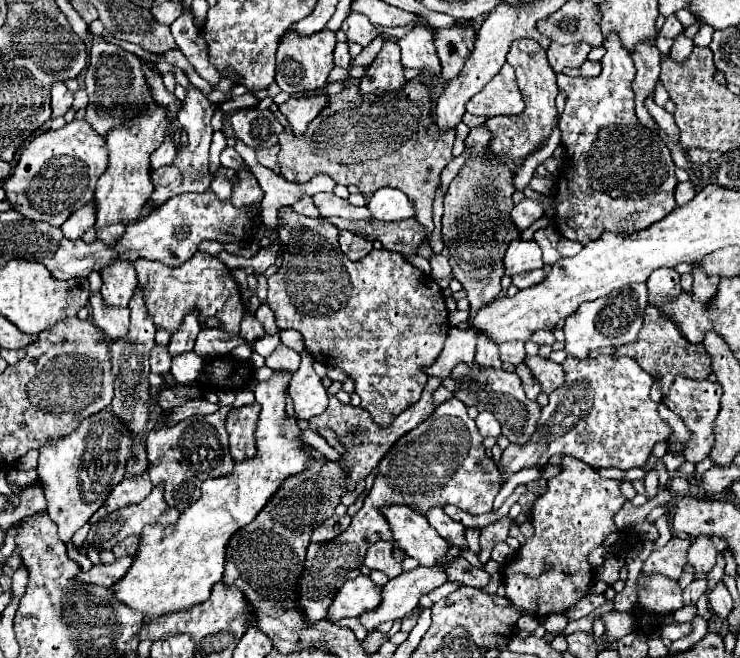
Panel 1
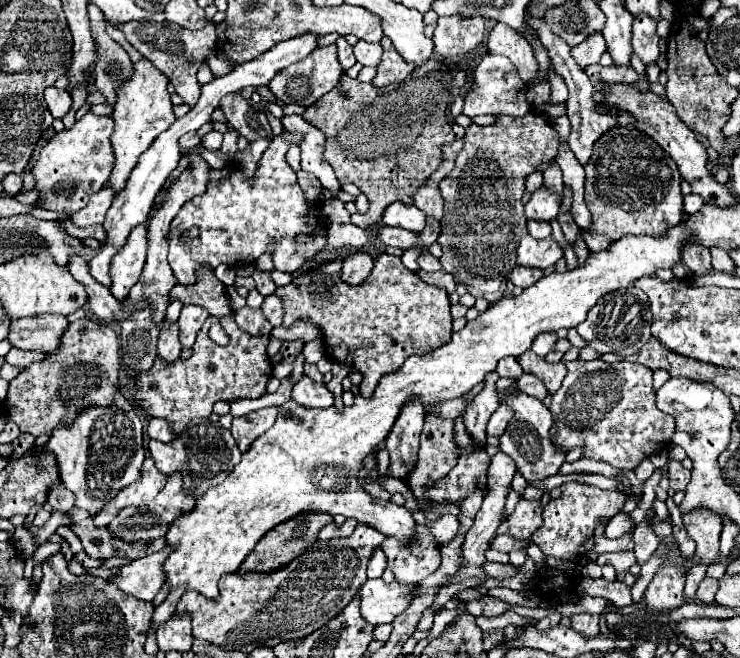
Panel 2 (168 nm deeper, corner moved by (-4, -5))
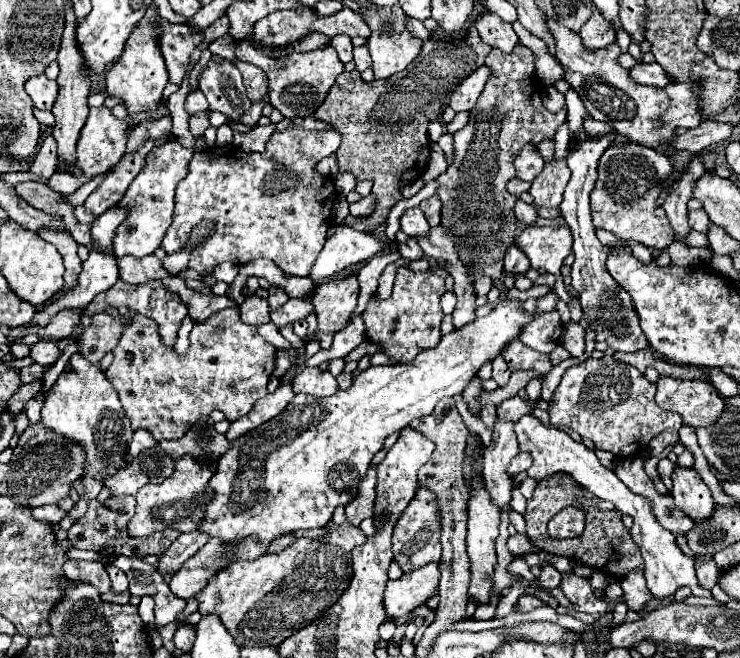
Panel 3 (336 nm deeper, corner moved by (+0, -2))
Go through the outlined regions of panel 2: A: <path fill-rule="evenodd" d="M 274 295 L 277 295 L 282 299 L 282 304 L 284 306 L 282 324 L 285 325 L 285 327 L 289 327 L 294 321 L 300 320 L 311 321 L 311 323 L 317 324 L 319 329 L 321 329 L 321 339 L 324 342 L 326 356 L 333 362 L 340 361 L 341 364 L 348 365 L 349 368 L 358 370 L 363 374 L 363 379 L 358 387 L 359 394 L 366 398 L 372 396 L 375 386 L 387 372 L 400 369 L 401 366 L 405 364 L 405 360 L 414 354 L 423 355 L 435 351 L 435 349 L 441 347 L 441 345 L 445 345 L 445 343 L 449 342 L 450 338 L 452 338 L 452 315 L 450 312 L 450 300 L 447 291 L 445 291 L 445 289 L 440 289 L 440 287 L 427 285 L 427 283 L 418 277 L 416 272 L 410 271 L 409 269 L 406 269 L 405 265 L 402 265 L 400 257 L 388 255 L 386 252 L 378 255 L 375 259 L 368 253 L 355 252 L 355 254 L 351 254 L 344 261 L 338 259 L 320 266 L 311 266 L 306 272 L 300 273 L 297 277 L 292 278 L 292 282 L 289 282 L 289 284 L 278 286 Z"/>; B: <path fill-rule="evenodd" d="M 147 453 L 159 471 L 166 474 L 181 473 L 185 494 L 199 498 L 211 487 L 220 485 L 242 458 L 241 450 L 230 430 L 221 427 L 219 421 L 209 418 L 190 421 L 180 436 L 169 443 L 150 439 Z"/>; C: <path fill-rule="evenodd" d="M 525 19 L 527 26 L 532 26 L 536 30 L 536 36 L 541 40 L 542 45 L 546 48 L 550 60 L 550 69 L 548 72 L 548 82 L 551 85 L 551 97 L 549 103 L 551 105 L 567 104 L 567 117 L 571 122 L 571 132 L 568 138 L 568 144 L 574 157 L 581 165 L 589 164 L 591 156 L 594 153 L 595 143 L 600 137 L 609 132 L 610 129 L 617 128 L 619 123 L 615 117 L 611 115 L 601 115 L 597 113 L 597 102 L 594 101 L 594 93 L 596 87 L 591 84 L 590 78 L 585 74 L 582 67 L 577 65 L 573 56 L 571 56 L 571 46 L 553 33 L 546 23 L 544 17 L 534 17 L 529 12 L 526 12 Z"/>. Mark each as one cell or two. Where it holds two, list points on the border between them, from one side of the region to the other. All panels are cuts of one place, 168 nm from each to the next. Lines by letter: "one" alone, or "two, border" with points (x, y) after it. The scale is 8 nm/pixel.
A: two, border (374, 259), (370, 272), (362, 283), (357, 285), (349, 284), (340, 278), (342, 261)
B: one
C: two, border (550, 66), (561, 78), (567, 89), (566, 102)

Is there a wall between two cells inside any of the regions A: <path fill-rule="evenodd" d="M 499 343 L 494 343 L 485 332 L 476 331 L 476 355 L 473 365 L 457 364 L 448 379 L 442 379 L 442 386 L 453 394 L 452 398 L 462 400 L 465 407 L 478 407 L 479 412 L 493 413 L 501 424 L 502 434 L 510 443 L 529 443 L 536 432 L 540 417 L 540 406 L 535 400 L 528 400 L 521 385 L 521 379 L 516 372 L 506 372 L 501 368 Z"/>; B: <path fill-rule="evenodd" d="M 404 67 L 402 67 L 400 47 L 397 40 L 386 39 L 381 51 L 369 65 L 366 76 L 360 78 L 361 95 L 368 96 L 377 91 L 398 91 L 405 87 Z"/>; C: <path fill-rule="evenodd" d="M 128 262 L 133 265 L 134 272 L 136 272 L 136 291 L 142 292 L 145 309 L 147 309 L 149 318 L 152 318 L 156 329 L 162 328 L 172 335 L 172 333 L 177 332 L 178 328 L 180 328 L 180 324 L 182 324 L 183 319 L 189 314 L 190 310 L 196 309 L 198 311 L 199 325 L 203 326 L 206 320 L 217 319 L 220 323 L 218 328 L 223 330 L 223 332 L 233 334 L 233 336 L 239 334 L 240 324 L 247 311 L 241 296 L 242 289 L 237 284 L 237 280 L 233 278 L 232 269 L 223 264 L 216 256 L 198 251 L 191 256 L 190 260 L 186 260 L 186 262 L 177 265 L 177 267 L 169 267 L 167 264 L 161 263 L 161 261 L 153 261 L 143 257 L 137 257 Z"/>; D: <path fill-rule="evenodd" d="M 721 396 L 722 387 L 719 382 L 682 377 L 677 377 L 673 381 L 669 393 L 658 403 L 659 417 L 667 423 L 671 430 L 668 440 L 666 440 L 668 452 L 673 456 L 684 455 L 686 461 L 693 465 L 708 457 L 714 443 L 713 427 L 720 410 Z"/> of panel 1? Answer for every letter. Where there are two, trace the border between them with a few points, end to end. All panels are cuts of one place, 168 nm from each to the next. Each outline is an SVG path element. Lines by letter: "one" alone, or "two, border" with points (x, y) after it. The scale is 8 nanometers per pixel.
A: two, border (474, 361), (482, 366), (500, 368)
B: one
C: one
D: two, border (664, 398), (664, 402), (679, 416), (691, 434), (684, 454)

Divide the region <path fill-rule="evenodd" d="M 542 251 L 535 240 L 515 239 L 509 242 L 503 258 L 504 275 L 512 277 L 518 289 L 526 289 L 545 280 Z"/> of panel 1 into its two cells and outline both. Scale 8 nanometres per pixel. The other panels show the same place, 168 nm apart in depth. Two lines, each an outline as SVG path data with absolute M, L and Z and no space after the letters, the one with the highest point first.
M515 239L509 242L503 258L506 276L516 276L530 270L543 269L542 251L535 240Z
M543 269L530 270L530 272L525 272L521 274L516 274L512 277L512 283L518 289L526 289L531 286L540 284L541 281L545 280L545 272Z

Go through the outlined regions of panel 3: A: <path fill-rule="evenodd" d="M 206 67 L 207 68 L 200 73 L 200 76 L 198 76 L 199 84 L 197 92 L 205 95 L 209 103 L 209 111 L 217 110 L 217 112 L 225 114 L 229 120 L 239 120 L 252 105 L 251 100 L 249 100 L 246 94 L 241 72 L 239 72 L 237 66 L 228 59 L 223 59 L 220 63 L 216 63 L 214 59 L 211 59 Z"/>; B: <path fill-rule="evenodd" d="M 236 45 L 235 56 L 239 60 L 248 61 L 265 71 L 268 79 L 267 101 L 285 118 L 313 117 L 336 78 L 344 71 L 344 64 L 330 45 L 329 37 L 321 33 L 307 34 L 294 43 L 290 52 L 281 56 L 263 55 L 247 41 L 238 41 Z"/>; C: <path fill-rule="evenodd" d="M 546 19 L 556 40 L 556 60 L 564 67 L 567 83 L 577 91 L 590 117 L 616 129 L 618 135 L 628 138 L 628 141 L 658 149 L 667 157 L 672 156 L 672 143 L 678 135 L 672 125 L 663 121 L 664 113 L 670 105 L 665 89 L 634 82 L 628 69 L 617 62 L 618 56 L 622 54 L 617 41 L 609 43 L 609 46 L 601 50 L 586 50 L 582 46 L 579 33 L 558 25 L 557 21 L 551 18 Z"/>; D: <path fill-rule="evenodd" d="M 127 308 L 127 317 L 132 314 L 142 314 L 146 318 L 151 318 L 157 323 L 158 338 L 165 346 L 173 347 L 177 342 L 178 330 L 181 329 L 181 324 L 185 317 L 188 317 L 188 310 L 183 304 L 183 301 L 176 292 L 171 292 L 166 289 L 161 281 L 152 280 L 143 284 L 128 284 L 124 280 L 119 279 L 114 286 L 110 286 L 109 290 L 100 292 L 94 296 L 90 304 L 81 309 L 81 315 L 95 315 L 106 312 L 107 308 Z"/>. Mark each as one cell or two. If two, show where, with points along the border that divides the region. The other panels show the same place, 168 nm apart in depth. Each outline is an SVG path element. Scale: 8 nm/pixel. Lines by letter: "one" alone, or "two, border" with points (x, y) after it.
A: one
B: two, border (329, 45), (325, 44), (306, 51), (292, 50)
C: one
D: one

